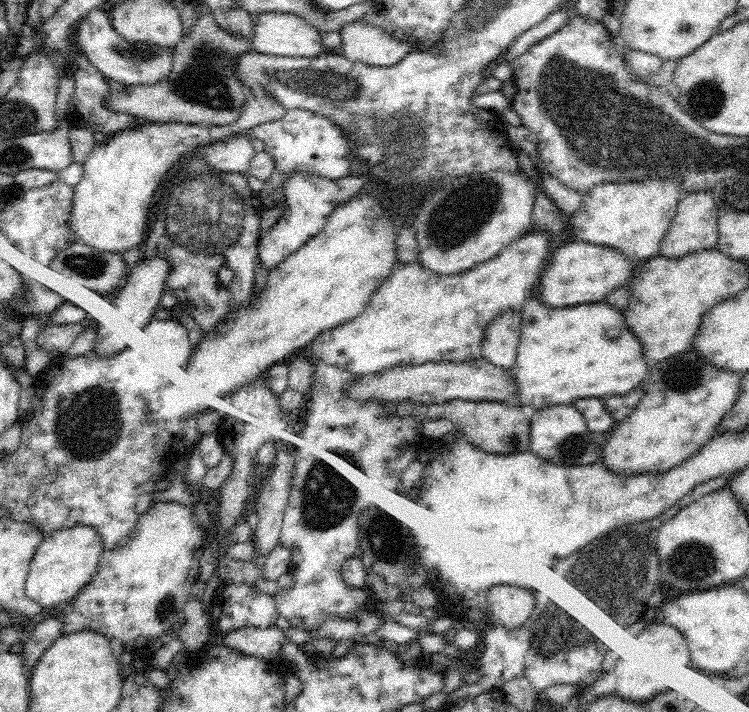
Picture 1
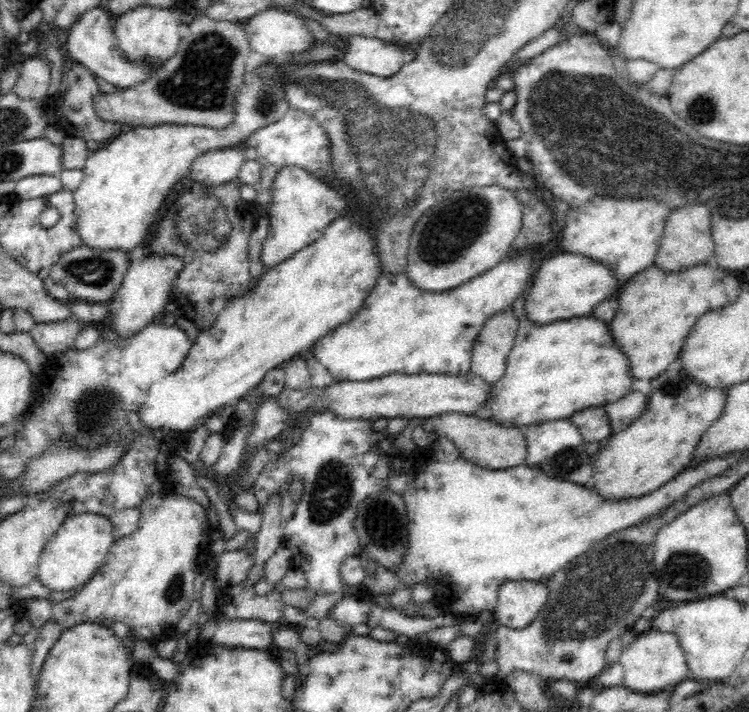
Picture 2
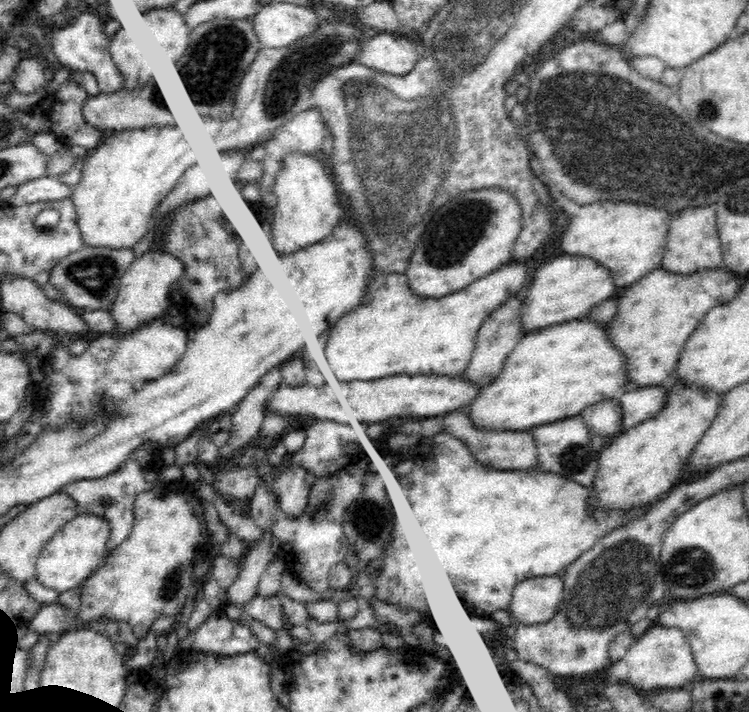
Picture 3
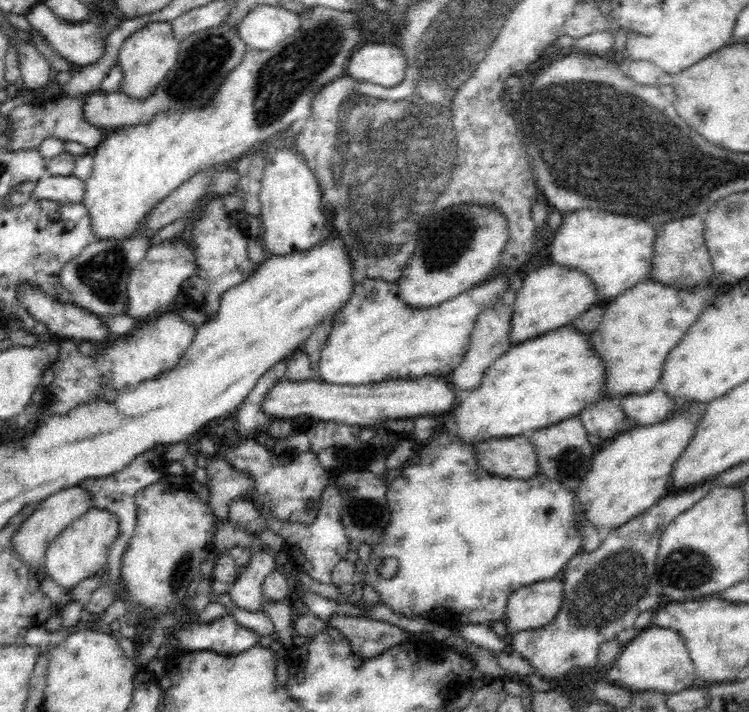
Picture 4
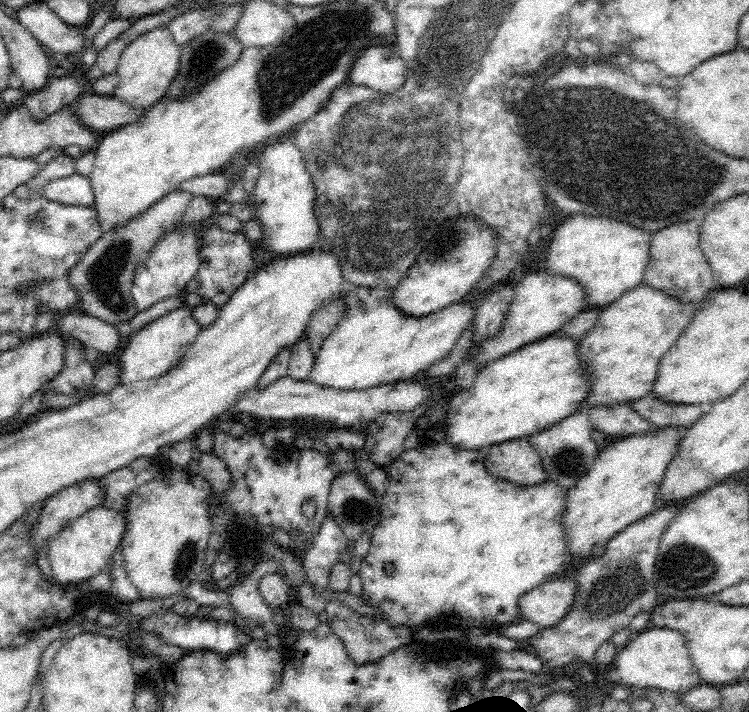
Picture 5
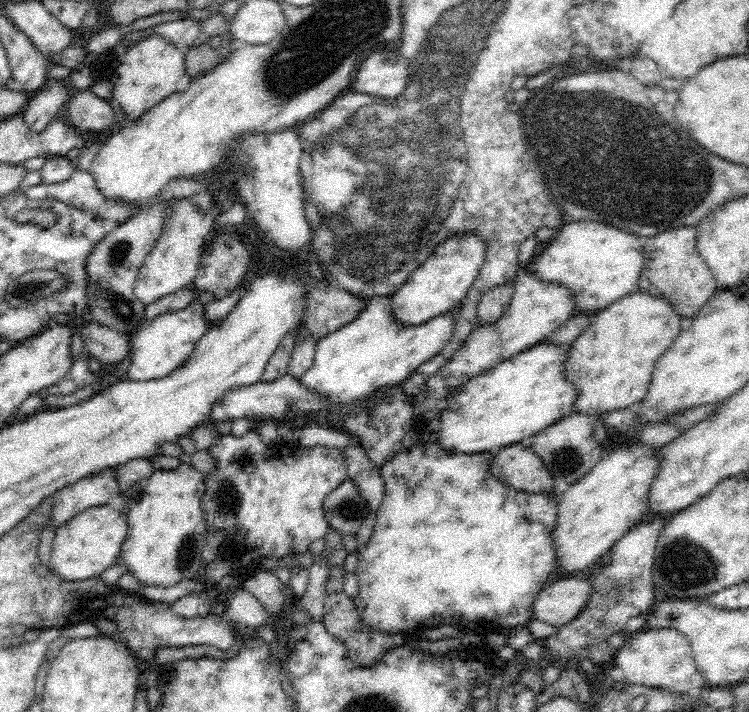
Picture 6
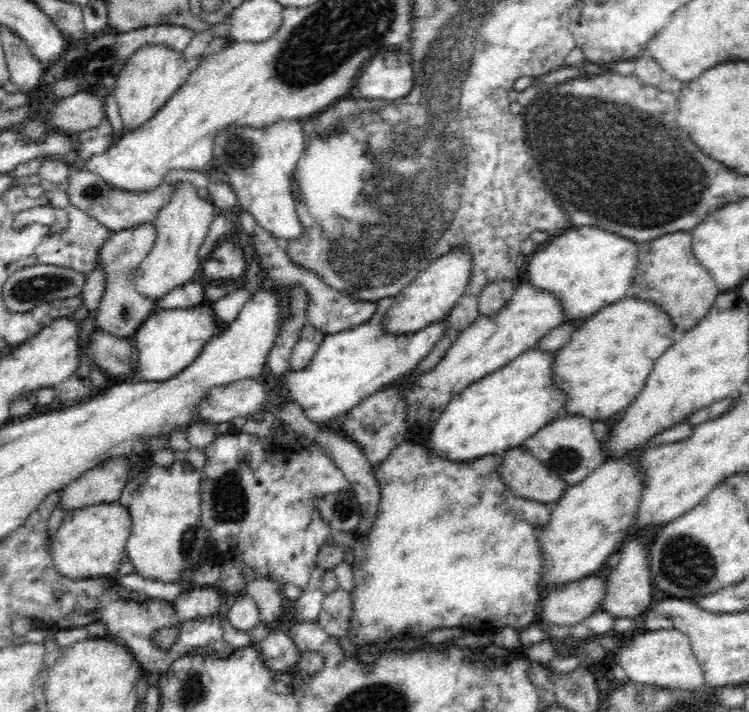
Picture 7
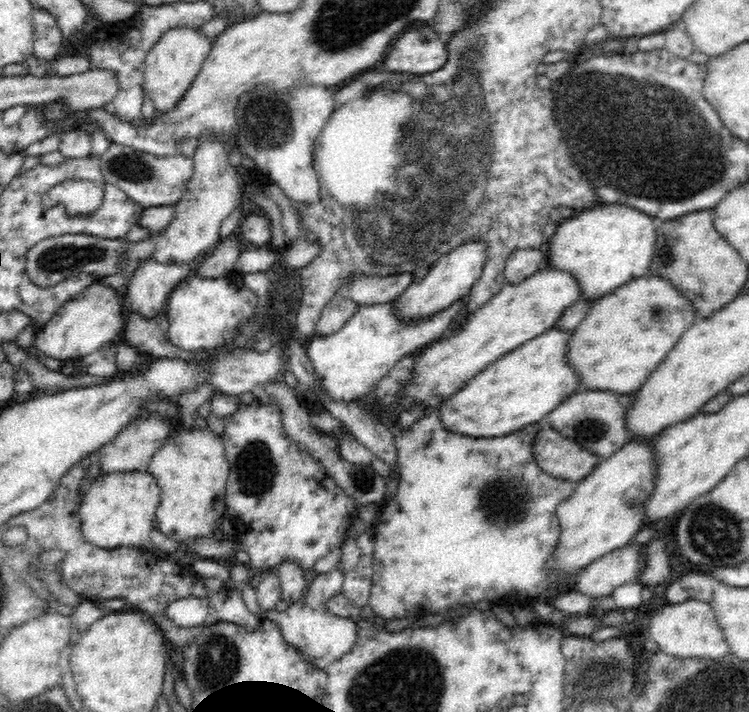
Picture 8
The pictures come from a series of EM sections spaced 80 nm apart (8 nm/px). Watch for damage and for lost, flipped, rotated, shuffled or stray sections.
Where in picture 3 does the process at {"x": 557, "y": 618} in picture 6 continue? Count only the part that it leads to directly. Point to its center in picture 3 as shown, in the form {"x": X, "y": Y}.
{"x": 535, "y": 601}

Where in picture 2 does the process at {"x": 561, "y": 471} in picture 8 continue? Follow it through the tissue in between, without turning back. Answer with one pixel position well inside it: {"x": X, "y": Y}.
{"x": 482, "y": 441}

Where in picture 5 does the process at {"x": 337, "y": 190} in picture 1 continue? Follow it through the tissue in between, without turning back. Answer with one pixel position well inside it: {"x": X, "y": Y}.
{"x": 284, "y": 201}

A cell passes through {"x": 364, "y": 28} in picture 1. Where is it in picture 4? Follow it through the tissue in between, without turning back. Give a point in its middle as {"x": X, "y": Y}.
{"x": 380, "y": 64}

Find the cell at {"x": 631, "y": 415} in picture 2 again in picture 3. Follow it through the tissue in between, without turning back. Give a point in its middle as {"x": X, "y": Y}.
{"x": 639, "y": 405}

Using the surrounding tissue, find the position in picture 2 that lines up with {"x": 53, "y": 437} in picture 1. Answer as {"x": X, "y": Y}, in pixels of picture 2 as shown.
{"x": 60, "y": 426}

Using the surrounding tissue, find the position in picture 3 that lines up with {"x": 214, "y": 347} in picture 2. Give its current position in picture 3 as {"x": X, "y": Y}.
{"x": 209, "y": 349}

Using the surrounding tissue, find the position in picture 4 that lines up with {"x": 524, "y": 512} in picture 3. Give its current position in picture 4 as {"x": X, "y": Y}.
{"x": 517, "y": 516}

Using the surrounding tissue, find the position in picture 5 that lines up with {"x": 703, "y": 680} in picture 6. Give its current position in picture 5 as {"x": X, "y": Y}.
{"x": 703, "y": 680}

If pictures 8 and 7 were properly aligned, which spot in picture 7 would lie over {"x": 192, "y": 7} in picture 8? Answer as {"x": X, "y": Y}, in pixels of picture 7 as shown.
{"x": 165, "y": 36}

